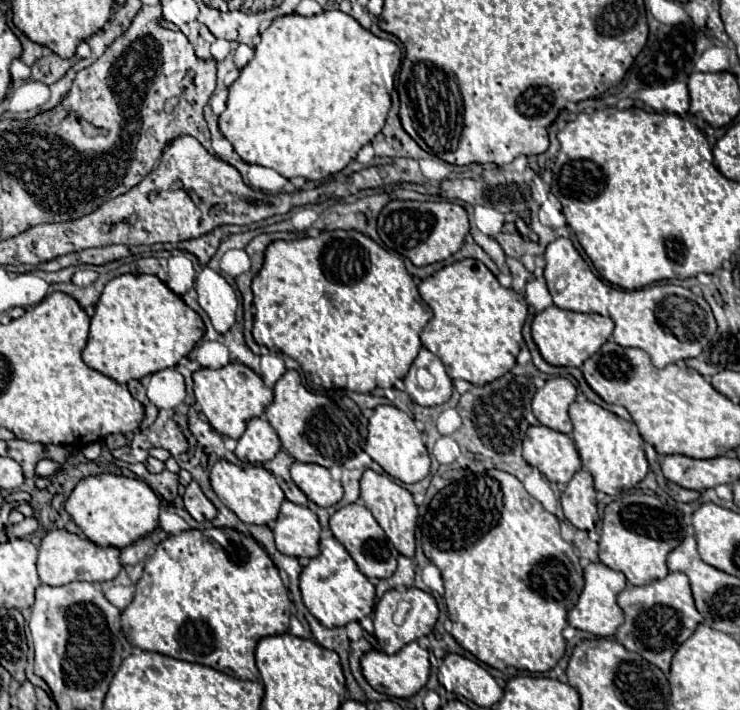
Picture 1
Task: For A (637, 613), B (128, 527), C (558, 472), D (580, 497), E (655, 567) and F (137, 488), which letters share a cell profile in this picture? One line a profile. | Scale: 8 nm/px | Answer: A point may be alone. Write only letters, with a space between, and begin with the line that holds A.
A
B F
C
D
E

